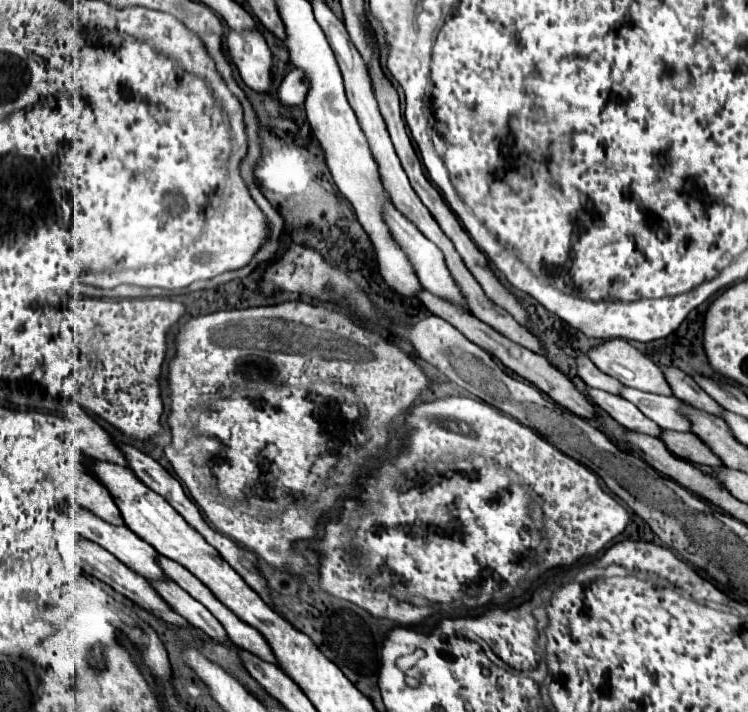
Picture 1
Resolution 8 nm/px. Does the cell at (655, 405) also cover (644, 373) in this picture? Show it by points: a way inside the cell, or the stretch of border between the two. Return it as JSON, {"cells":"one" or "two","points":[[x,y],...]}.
{"cells":"two","points":[[624,387],[636,388],[637,390],[642,390],[643,392],[650,392],[653,394],[660,394],[668,397],[671,397],[673,395]]}

